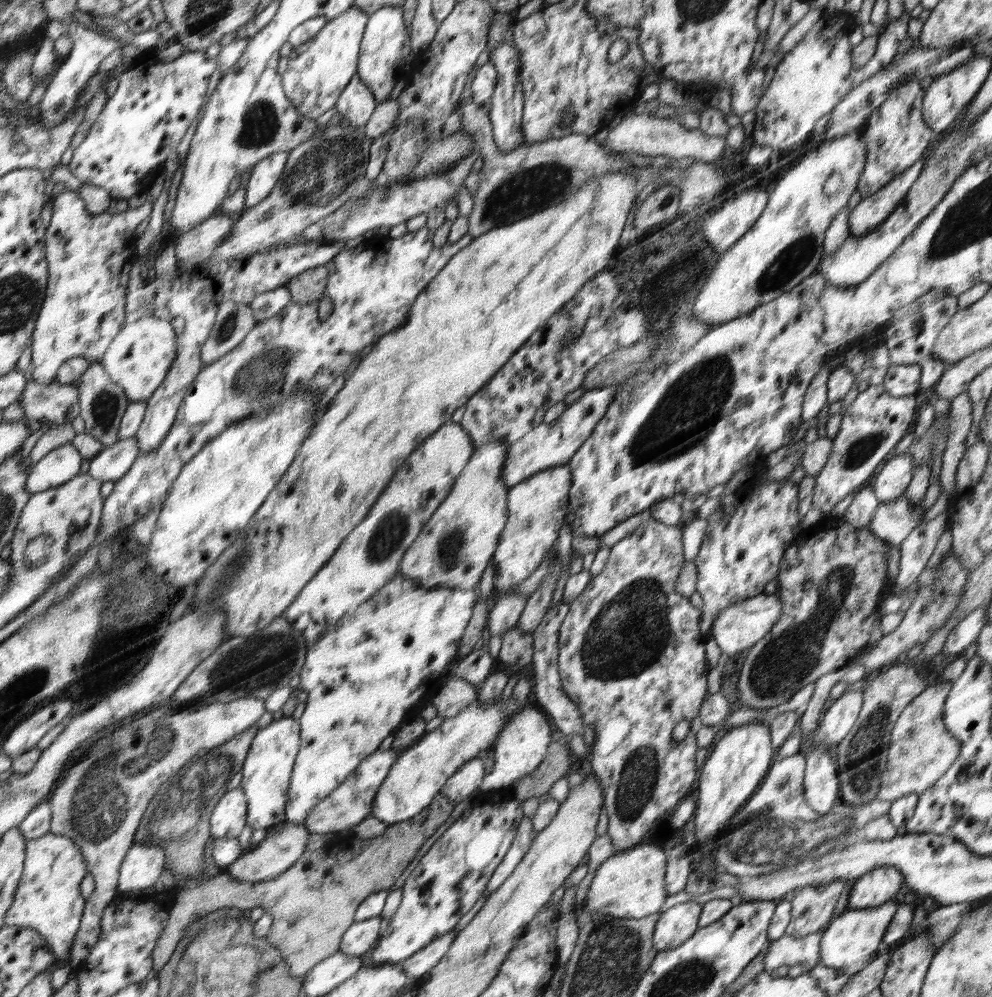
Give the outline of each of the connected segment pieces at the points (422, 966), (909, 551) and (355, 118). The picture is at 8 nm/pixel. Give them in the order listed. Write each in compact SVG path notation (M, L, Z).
M453 929L447 935L440 936L439 939L428 944L422 951L415 952L410 959L406 959L404 967L406 967L407 976L412 980L416 980L429 970L432 970L440 962L452 942L456 940L456 936L458 936L458 933Z
M944 511L933 520L920 523L899 545L900 571L891 588L902 592L916 586L919 572L928 566L938 538L949 529L950 519Z
M356 74L339 96L335 105L338 111L336 119L354 127L366 126L377 107L374 91L366 81L362 81L362 77Z

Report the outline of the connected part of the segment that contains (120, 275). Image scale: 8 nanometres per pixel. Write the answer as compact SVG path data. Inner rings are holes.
M64 189L50 201L49 227L45 232L45 255L50 265L45 299L38 326L32 340L31 363L34 366L32 379L42 385L56 381L59 369L68 359L86 357L97 362L107 353L112 341L124 327L124 308L128 290L128 274L138 260L136 254L136 226L152 212L156 196L148 194L146 201L136 208L126 209L122 214L90 214L85 202L73 190Z

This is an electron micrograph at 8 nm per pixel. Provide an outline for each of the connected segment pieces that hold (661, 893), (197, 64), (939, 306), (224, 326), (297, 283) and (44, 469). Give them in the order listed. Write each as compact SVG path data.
M637 845L624 853L614 854L606 860L594 875L588 889L586 908L614 918L645 918L656 914L667 897L665 871L667 857L662 848L655 845Z
M204 51L183 52L171 62L151 61L142 78L136 70L128 69L122 74L114 95L108 99L102 113L91 124L82 144L74 150L68 164L70 172L82 183L105 188L112 198L132 198L146 193L162 170L164 160L175 152L186 130L194 124L204 106L208 82L216 68L214 59L206 58Z
M940 290L923 294L912 305L898 311L884 332L884 344L889 351L890 362L898 365L919 364L918 366L921 366L930 358L940 332L954 318L956 312L958 312L957 296Z
M222 300L215 326L207 342L203 345L202 361L204 366L231 352L257 324L252 316L252 309L246 304Z
M320 265L298 274L284 286L290 291L291 303L310 304L323 295L329 270Z
M72 444L48 452L36 464L30 466L27 491L31 494L48 491L68 483L80 474L82 456Z

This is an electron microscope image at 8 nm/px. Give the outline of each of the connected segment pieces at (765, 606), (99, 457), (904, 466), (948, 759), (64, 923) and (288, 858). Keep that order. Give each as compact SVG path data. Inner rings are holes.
M762 593L742 602L732 604L731 607L725 608L714 619L711 630L706 636L714 638L716 646L720 648L722 653L729 656L738 654L745 648L754 646L756 642L762 640L770 632L772 625L779 619L782 603L783 601L779 599L776 593L772 595Z
M136 438L119 440L91 458L86 472L98 480L104 480L104 482L117 481L128 472L138 456L140 456L140 451L138 451Z
M908 454L888 460L874 480L872 487L881 503L896 500L904 494L913 477L913 459Z
M953 681L926 687L913 702L907 704L896 719L891 730L890 746L887 750L887 766L881 776L878 800L894 802L908 794L922 794L931 788L961 751L961 740L947 730L943 721L946 697Z
M48 833L27 841L26 866L15 900L7 911L6 925L30 928L49 944L56 967L70 962L72 946L82 927L87 900L80 894L80 882L89 872L83 850L70 837Z
M285 822L279 826L278 831L271 831L270 829L266 838L258 846L244 852L234 864L226 867L223 871L234 876L236 880L242 880L243 882L272 880L287 872L303 857L310 836L311 830L308 830L304 824L294 825Z

